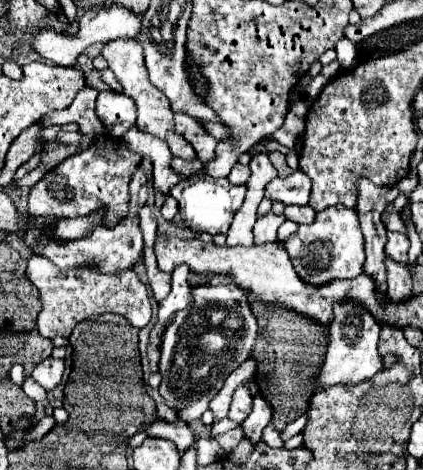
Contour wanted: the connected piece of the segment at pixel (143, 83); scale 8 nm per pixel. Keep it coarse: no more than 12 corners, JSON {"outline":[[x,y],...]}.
{"outline":[[135,39],[101,53],[137,105],[141,131],[167,141],[173,157],[195,161],[175,133],[167,97],[149,81]]}

